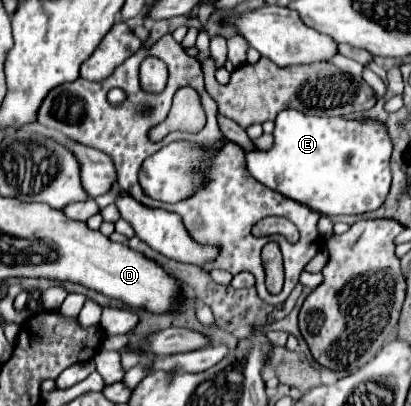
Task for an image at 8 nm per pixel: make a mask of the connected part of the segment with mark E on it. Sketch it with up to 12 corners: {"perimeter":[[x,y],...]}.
{"perimeter":[[276,116],[250,174],[322,214],[390,190],[382,122]]}

